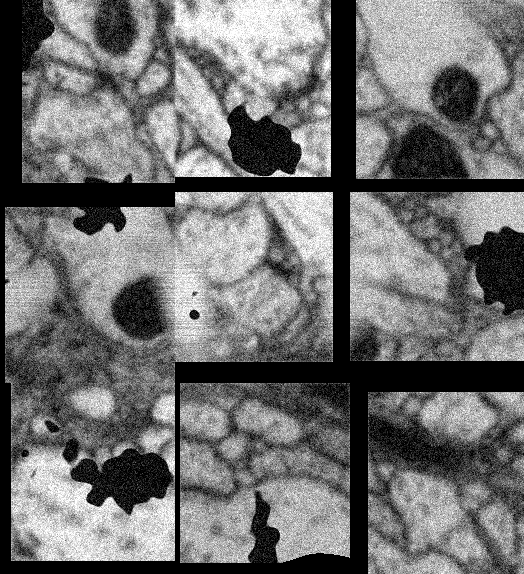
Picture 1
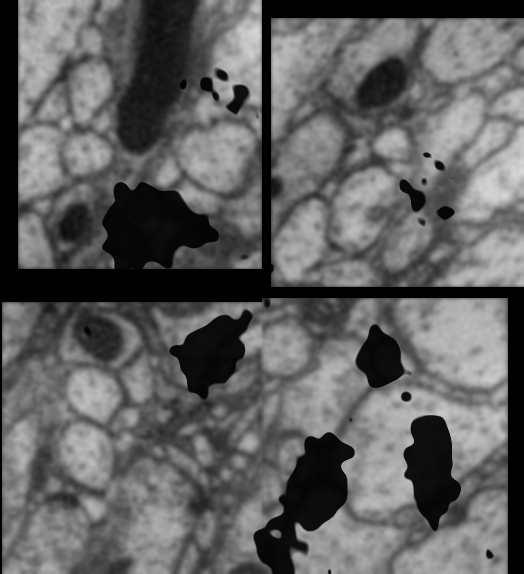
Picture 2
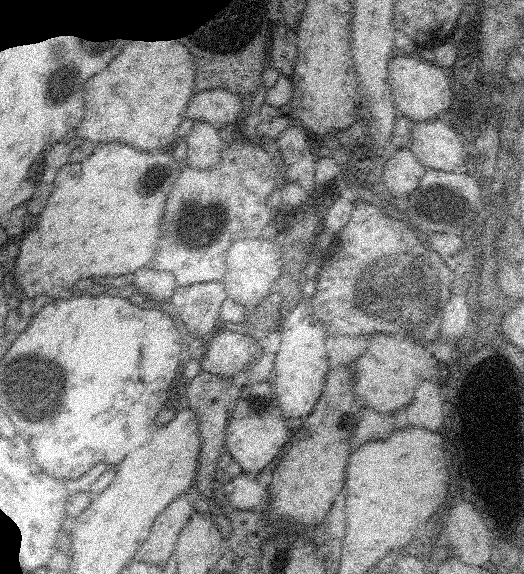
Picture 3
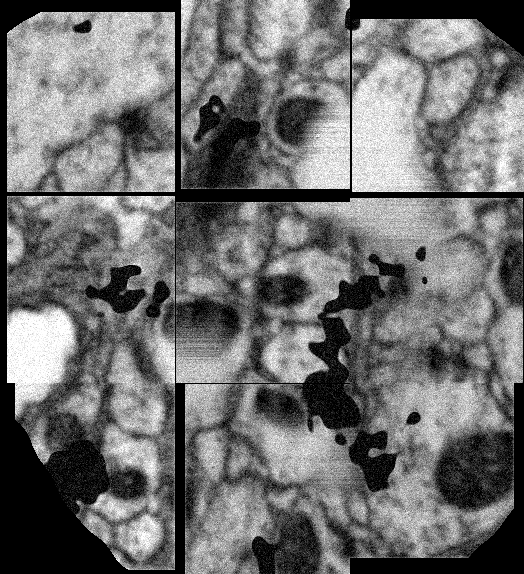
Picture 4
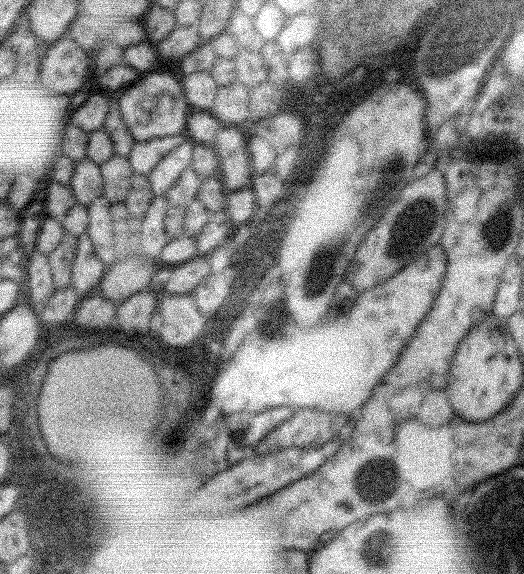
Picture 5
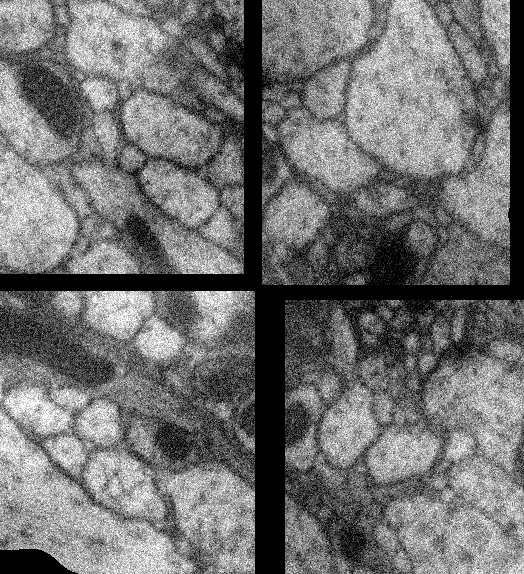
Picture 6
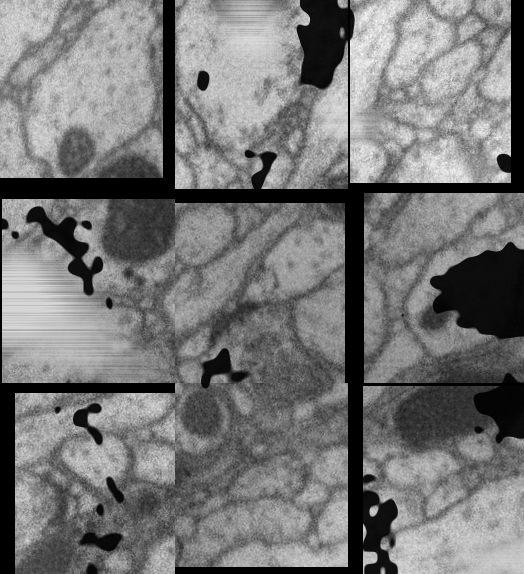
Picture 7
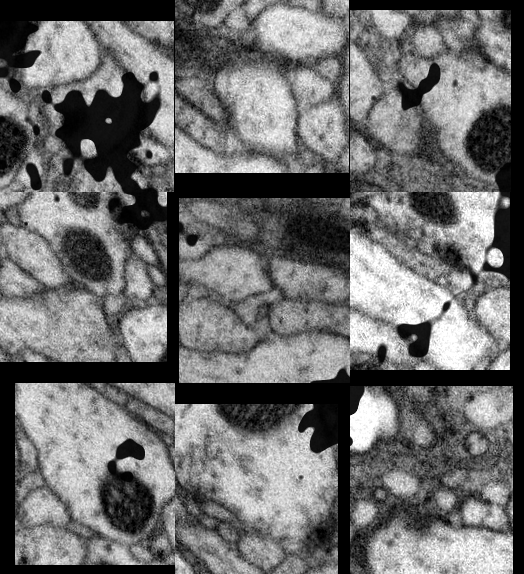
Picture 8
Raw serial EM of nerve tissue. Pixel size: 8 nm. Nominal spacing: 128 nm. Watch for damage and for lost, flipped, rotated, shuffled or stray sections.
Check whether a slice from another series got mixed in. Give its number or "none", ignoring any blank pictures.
5

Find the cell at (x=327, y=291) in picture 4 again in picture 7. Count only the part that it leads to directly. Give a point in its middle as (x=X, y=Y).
(x=332, y=322)

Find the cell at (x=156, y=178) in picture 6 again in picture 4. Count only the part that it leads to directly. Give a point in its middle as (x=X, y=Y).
(x=310, y=360)

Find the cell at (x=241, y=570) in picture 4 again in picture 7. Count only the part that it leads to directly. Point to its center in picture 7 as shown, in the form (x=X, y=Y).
(x=449, y=75)

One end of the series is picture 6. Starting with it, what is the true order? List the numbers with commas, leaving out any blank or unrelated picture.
6, 2, 3, 7, 1, 8, 4

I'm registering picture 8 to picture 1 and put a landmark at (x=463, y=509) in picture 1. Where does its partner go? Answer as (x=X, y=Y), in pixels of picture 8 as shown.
(x=286, y=130)

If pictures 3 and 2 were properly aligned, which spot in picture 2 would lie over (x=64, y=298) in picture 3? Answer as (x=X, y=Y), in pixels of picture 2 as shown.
(x=482, y=384)

